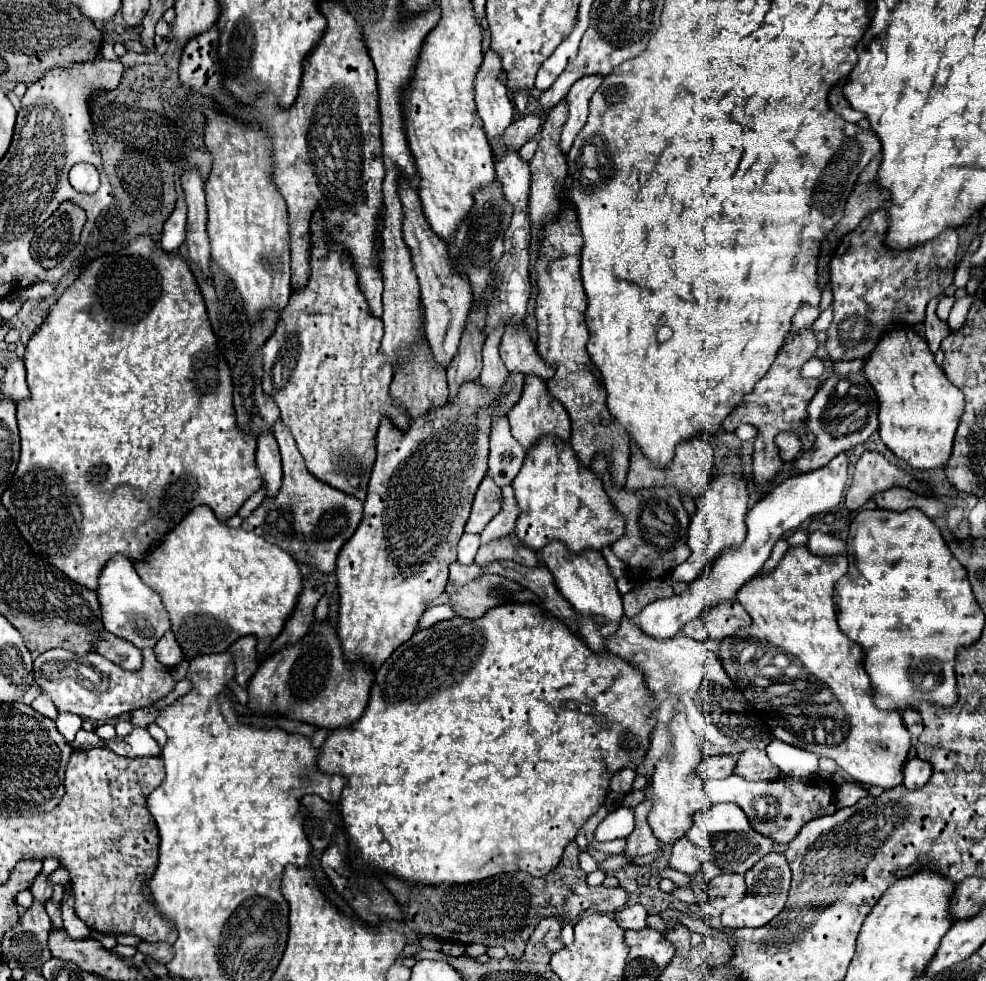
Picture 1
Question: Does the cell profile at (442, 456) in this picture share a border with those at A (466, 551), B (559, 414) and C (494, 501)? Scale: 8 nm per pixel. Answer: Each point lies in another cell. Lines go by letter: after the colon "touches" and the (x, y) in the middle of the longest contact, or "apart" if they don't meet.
A: touches (457, 546)
B: touches (519, 398)
C: touches (472, 502)

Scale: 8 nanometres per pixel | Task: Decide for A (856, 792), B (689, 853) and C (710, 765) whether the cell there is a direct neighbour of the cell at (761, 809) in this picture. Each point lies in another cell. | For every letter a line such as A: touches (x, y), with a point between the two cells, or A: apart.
A: touches (834, 797)
B: apart
C: touches (718, 779)

